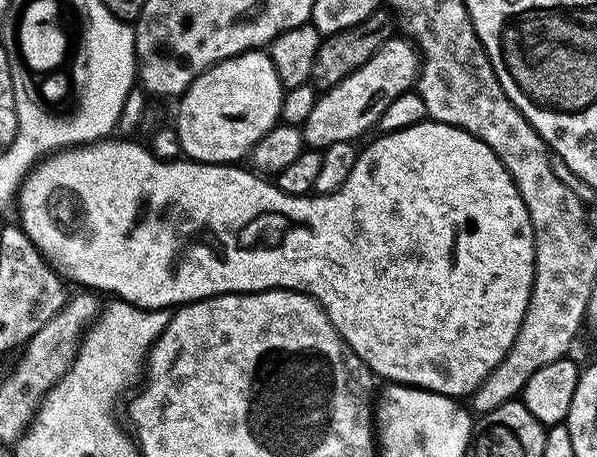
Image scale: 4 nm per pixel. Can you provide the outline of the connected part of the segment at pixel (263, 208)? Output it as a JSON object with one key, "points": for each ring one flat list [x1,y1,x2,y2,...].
{"points":[[433,120,418,122,414,126,404,127,403,130,383,133,381,136,378,136,378,139,376,139,366,151,363,149,361,153,359,153,356,164,348,176,348,180,344,180,344,184,339,190,331,194,314,194,313,196,304,198,300,196,288,196,284,192,280,192,280,188,273,181,259,176,253,169,245,168,246,170,241,170,243,167,238,164,158,158,150,149,143,145,143,143,141,146,140,143,134,141,138,140,127,140,122,136,110,136,100,142,91,142,85,146,71,146,67,149,59,150,43,158,42,161,22,179,21,187,16,195,18,214,22,217,20,228,26,233,28,240,32,240,32,244,41,252,43,258,57,269,63,279,69,280,71,283,73,283,72,281,79,282,79,284,82,285,79,287,89,288,91,291,101,292,103,295,105,295,104,293,114,294,110,296,124,302,131,302,132,305,139,306,145,310,177,308,185,306,188,302,199,302,205,298,220,296,221,294,255,294,256,292,264,292,265,290,295,290,301,294,306,294,310,298,315,298,315,300,322,305,323,312,328,316,330,323,336,328,336,332,340,332,340,336,352,348,352,352,356,352,356,356,360,356,360,360,364,360,364,364,370,370,371,374,377,376,379,379,386,378,382,380,390,384,417,386,420,390,431,390,433,394,446,394,455,400,473,394,474,389,488,376,488,372,496,369,500,364,500,360,504,360,504,356,512,348,512,344,520,332,520,324,524,320,524,312,528,308,528,300,530,299,532,284,534,283,534,233,532,232,532,220,528,216,528,208,524,208,524,200,520,196,520,192,516,188,512,176,504,168,504,164,500,164,496,152,492,152,492,148,488,148,488,144,484,144,476,136,472,136,468,132,464,132,455,126,449,126,443,122]]}

